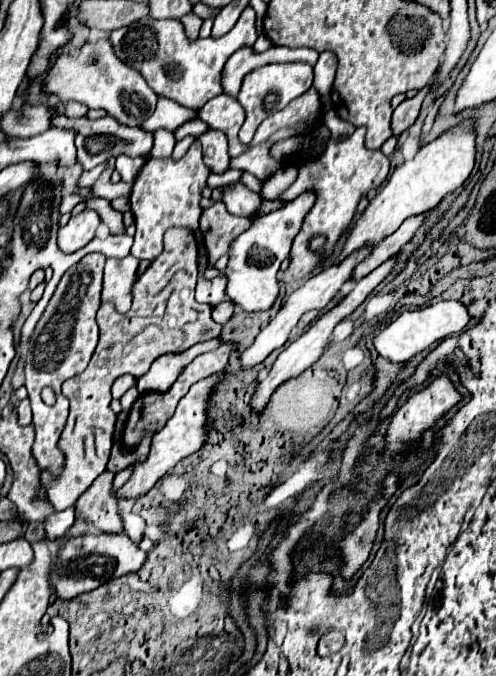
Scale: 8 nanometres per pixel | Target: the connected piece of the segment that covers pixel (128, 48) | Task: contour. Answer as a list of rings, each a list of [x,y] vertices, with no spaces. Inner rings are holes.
[[[248,5],[248,9],[240,15],[236,25],[220,39],[196,39],[188,41],[184,35],[184,27],[178,19],[152,19],[144,17],[128,27],[120,27],[110,33],[110,41],[114,47],[116,57],[136,69],[146,83],[156,91],[156,95],[164,95],[168,99],[174,99],[176,103],[190,107],[190,109],[200,109],[206,101],[222,93],[220,87],[220,75],[222,67],[228,61],[228,57],[244,47],[252,45],[256,41],[256,15],[254,9]],[[154,37],[156,37],[156,51],[154,51]]]

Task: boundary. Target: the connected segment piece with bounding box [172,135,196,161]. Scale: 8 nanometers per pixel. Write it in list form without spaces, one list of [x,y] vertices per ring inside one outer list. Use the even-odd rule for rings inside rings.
[[[188,135],[188,137],[184,137],[184,139],[180,139],[180,141],[176,143],[174,151],[172,151],[172,159],[174,159],[174,161],[178,161],[178,159],[188,151],[188,147],[190,147],[194,141],[196,141],[196,139],[194,139],[194,137],[190,137],[190,135]]]

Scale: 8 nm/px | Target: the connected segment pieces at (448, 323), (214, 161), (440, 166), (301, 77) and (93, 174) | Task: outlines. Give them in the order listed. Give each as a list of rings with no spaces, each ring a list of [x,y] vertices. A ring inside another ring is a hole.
[[[438,301],[438,303],[432,303],[432,305],[416,309],[416,311],[404,311],[396,321],[392,321],[386,329],[382,329],[380,335],[376,335],[374,347],[382,357],[396,361],[396,363],[404,363],[404,361],[410,361],[414,355],[428,351],[434,343],[438,343],[450,335],[462,333],[466,329],[466,325],[470,323],[470,319],[472,317],[464,303]]]
[[[206,129],[198,141],[204,147],[204,163],[214,171],[214,173],[222,173],[228,169],[228,141],[224,137],[224,133],[216,131],[216,129]]]
[[[464,119],[450,131],[444,131],[438,139],[420,147],[420,151],[402,167],[394,169],[386,187],[370,199],[370,205],[366,207],[364,215],[352,225],[342,253],[334,257],[332,263],[344,259],[346,255],[364,247],[366,243],[374,245],[380,243],[384,237],[394,233],[406,217],[436,207],[448,193],[454,193],[470,177],[474,163],[476,163],[476,121]]]
[[[272,63],[250,71],[244,77],[242,89],[238,93],[238,101],[246,109],[246,121],[240,129],[240,141],[250,143],[256,127],[268,117],[270,111],[284,109],[294,97],[302,95],[310,85],[312,85],[312,67],[306,63]]]
[[[100,163],[98,167],[94,167],[94,169],[90,169],[90,171],[82,171],[78,185],[80,185],[80,187],[92,187],[94,181],[96,181],[104,171],[106,171],[106,163]]]

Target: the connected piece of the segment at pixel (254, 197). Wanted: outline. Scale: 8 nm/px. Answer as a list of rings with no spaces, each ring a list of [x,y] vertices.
[[[238,181],[232,187],[222,189],[222,201],[226,203],[226,209],[232,215],[242,215],[254,221],[264,199],[260,197],[260,193],[252,193],[246,185]]]

